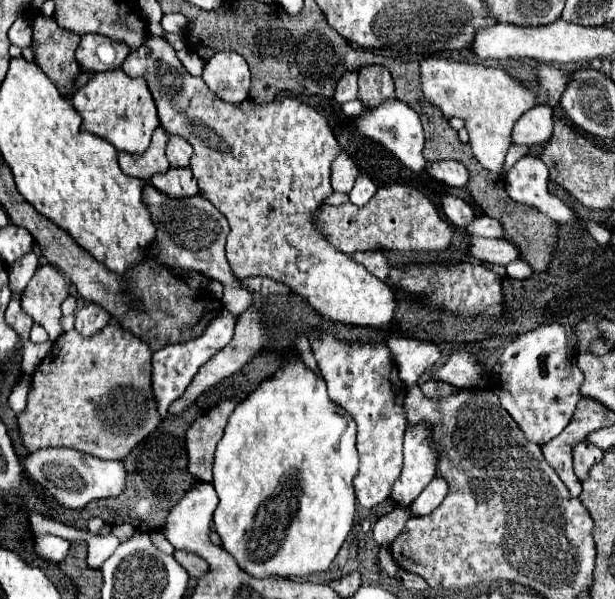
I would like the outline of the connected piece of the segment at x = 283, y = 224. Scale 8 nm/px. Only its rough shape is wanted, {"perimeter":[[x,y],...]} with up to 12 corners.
{"perimeter":[[155,35],[121,69],[193,147],[227,263],[327,321],[393,325],[389,285],[313,215],[341,151],[297,99],[237,107]]}

